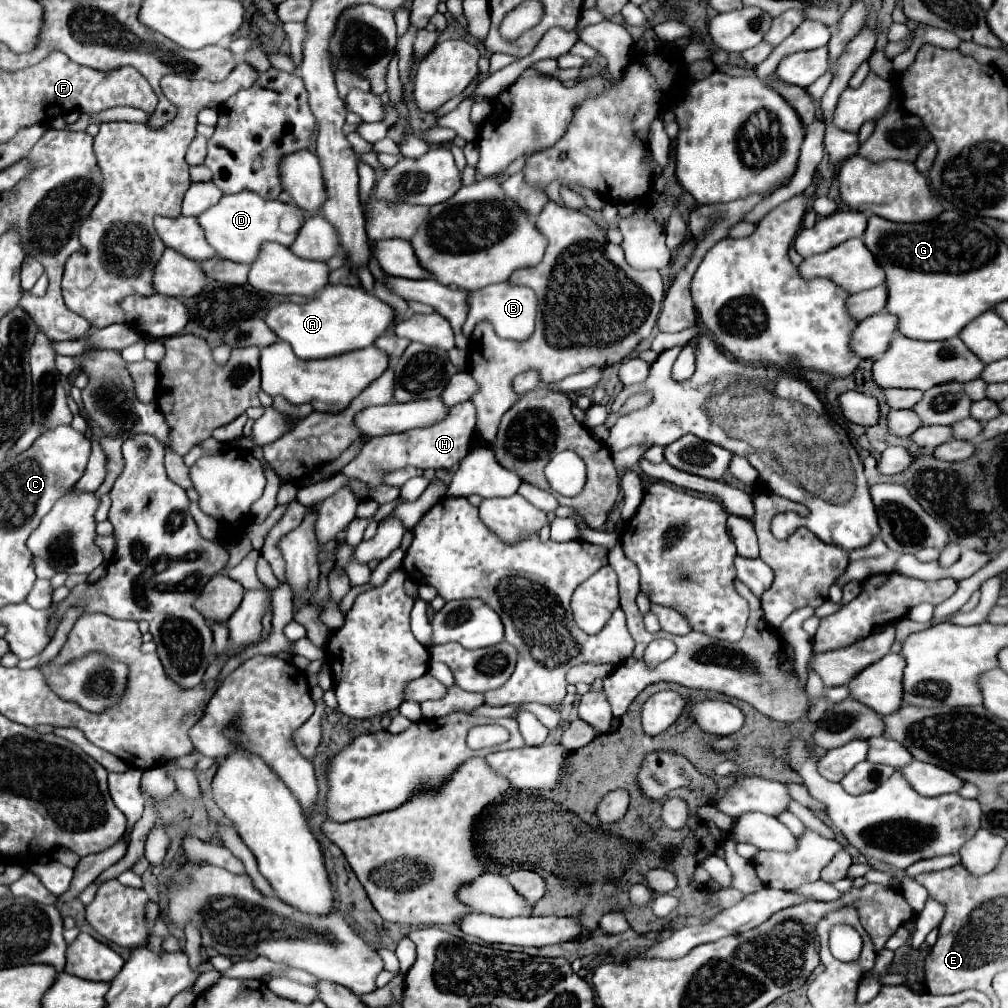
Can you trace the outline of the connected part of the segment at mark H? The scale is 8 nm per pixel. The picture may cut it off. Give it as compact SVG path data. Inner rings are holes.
M461 402L451 408L449 416L429 428L413 428L397 434L387 434L387 436L375 436L371 442L367 442L361 452L341 470L349 480L359 480L361 484L367 486L367 490L355 490L347 486L357 500L365 500L367 494L383 484L383 476L401 470L405 466L415 466L415 468L445 468L449 470L451 466L459 464L465 454L469 454L471 448L471 438L473 438L473 426L475 426L475 406L473 402Z

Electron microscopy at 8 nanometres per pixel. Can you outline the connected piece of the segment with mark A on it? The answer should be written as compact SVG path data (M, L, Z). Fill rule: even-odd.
M329 284L317 298L305 304L279 304L267 312L265 322L279 336L279 340L291 344L297 358L317 360L373 346L381 334L397 324L397 312L393 312L389 304L377 300L373 294L365 292L361 286Z

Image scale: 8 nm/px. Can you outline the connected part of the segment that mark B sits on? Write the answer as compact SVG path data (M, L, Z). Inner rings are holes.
M509 282L493 284L493 286L487 286L469 294L469 316L463 324L463 336L469 338L473 334L473 328L479 322L487 320L495 326L495 332L501 338L527 340L535 328L535 314L537 314L537 296L533 290L523 288L523 286L513 286Z

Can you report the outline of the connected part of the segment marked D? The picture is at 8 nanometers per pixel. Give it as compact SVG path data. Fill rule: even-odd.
M239 192L231 196L223 196L217 206L205 210L199 218L201 228L205 230L207 242L217 250L217 256L229 258L231 262L251 264L257 260L263 242L279 242L283 246L291 246L297 238L299 228L305 222L305 214L295 204L285 204L279 200L263 200L259 194L253 192ZM283 216L289 218L289 230L285 232L281 226Z

